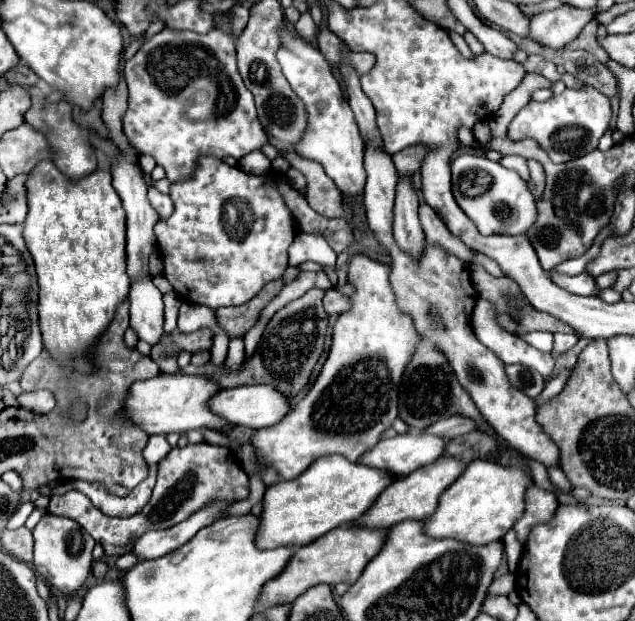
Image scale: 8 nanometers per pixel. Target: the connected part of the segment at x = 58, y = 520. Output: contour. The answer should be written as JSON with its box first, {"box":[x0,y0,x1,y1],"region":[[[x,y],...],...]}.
{"box":[34,513,96,595],"region":[[[44,513],[40,523],[34,527],[34,567],[50,587],[64,589],[66,595],[72,595],[88,577],[94,543],[96,541],[90,537],[90,533],[84,531],[76,521]]]}

